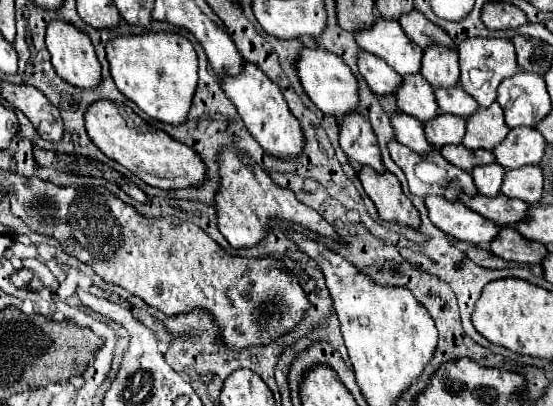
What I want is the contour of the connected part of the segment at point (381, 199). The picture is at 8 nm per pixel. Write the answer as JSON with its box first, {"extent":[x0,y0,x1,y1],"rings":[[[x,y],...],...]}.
{"extent":[357,167,419,229],"rings":[[[361,167],[357,171],[357,177],[359,177],[365,193],[375,203],[381,219],[403,223],[413,229],[419,227],[419,213],[413,207],[413,203],[409,201],[409,197],[403,195],[401,183],[393,173],[389,173],[389,171],[377,173],[371,167]]]}

